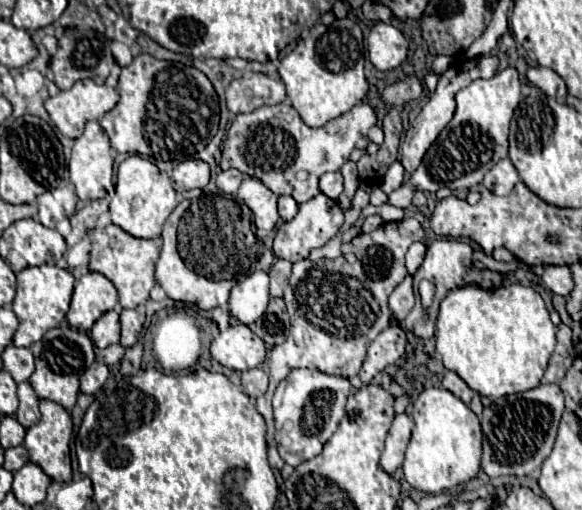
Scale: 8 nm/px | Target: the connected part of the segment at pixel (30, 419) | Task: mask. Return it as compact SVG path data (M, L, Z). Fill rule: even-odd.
M21 382L17 386L17 398L19 398L19 410L17 410L17 420L23 428L29 428L39 422L41 412L39 412L39 398L33 392L29 382Z

